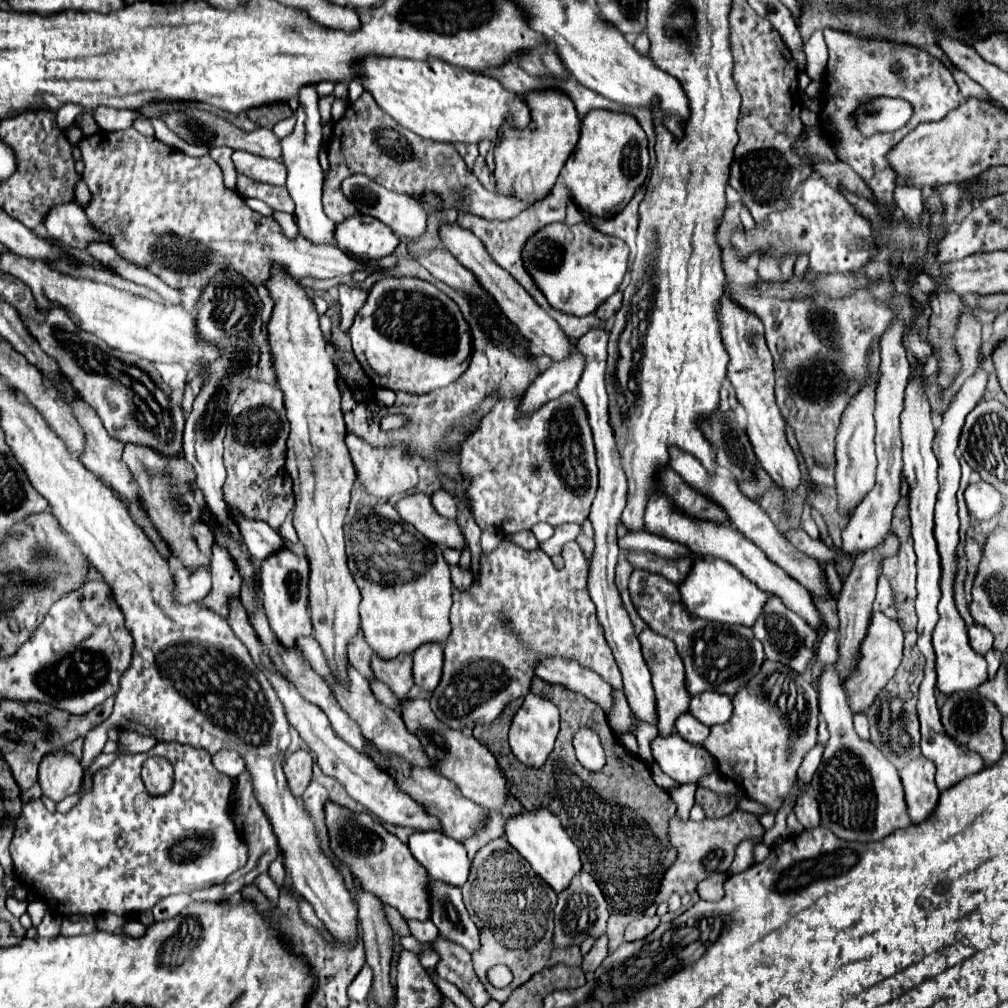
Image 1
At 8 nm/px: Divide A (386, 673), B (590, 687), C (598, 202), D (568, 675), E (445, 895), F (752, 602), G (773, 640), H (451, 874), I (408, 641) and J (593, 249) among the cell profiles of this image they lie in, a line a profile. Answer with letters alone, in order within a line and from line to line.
A
B D
C
E
F
G
H
I
J

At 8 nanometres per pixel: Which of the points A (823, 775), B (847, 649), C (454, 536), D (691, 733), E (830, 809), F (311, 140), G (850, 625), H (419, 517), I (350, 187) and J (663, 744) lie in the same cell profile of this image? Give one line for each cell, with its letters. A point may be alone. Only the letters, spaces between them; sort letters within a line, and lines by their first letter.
A E
B G
C H
D
F
I
J

